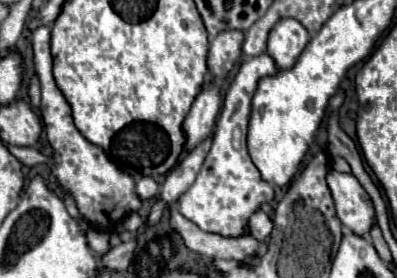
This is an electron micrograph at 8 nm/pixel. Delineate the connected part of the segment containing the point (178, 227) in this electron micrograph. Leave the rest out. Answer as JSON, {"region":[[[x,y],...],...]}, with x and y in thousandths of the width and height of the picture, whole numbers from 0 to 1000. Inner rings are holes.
{"region":[[[426,734],[426,806],[431,806],[431,827],[441,827],[456,849],[461,878],[481,906],[496,906],[526,928],[542,921],[542,928],[567,928],[567,935],[587,928],[587,935],[617,942],[647,921],[647,899],[652,899],[652,871],[627,842],[602,856],[562,856],[562,849],[501,827],[486,799],[456,777],[441,734]]]}

